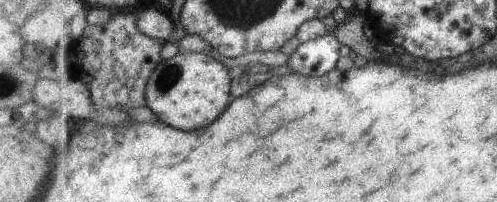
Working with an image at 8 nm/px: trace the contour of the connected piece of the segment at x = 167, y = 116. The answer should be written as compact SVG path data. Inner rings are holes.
M176 53L170 59L163 60L157 66L157 70L150 77L147 86L147 102L148 107L160 118L162 122L174 126L174 128L182 128L182 130L200 130L210 126L214 120L218 120L222 116L222 112L228 108L233 101L231 93L230 69L222 62L218 62L208 53Z

